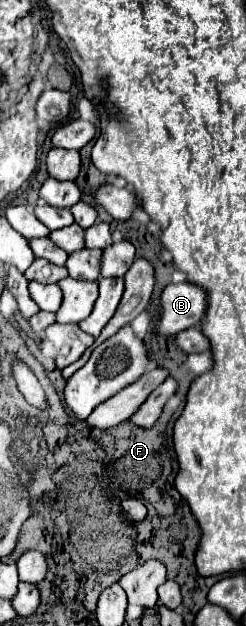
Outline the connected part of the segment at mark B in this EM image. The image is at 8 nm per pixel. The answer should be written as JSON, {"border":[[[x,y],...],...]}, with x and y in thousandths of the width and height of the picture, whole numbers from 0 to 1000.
{"border":[[[772,450],[683,454],[650,470],[642,537],[707,537],[772,521],[805,521],[837,492],[837,466]]]}

